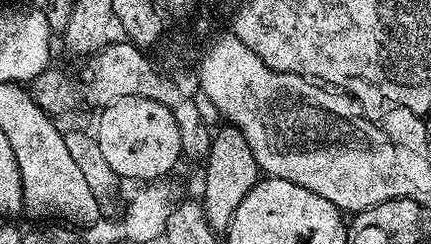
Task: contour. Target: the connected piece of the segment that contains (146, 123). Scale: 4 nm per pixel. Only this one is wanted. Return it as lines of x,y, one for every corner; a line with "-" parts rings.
122,98
98,115
96,137
109,167
118,174
119,179
135,178
138,184
165,179
178,158
183,157
176,116
172,116
163,104
150,99

